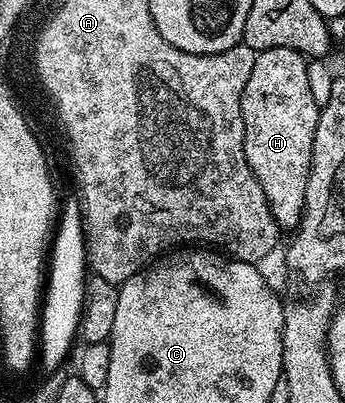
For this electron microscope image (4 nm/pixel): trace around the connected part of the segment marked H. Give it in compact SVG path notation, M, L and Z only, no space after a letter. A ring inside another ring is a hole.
M269 48L255 55L253 72L241 96L245 160L261 184L280 231L291 232L303 219L311 175L313 136L320 106L309 92L308 59L293 48Z

